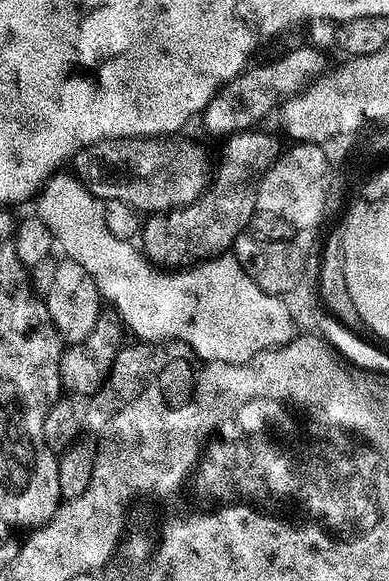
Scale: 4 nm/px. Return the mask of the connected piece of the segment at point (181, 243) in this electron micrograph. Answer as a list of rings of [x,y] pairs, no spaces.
[[[246,130],[235,132],[224,141],[221,157],[215,160],[211,179],[205,192],[195,202],[182,208],[173,208],[170,212],[155,212],[144,217],[139,233],[139,244],[146,256],[154,264],[166,270],[191,268],[194,264],[203,264],[207,260],[216,260],[232,249],[235,238],[239,238],[248,229],[251,218],[257,212],[257,191],[263,174],[281,157],[283,144],[280,144],[269,132]]]

